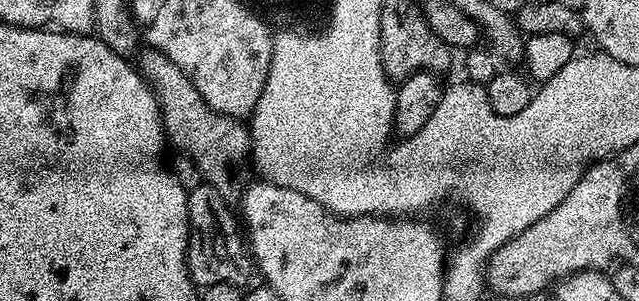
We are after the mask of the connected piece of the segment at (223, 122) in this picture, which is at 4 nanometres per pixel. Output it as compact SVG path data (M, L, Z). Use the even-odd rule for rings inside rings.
M154 49L140 50L137 57L140 58L138 68L159 103L166 142L179 147L175 149L195 162L203 182L217 189L228 205L238 204L245 190L243 179L250 180L250 175L253 175L250 130L240 120L214 111L205 97L197 93L193 81L189 81L189 77L185 77L185 73L181 73L181 69L169 61L169 57Z

